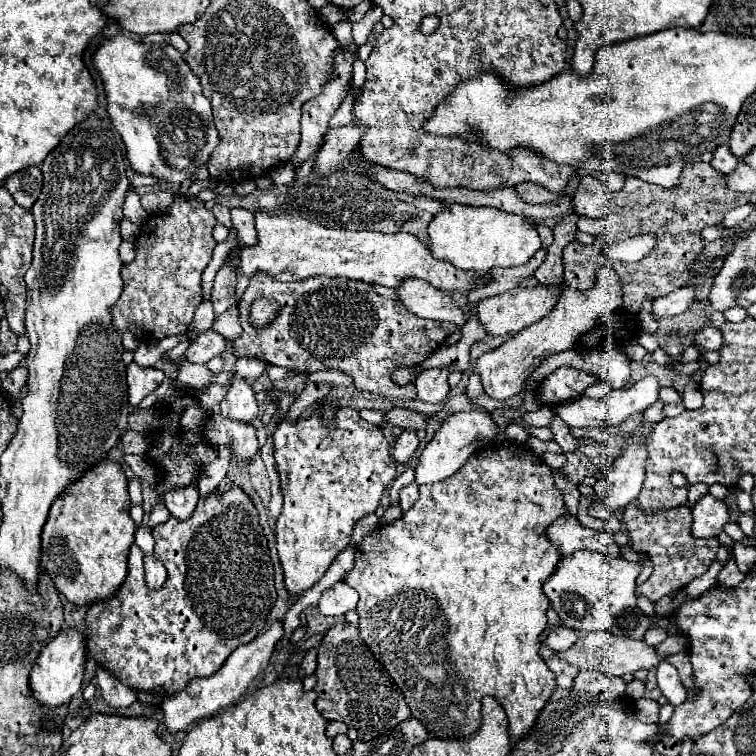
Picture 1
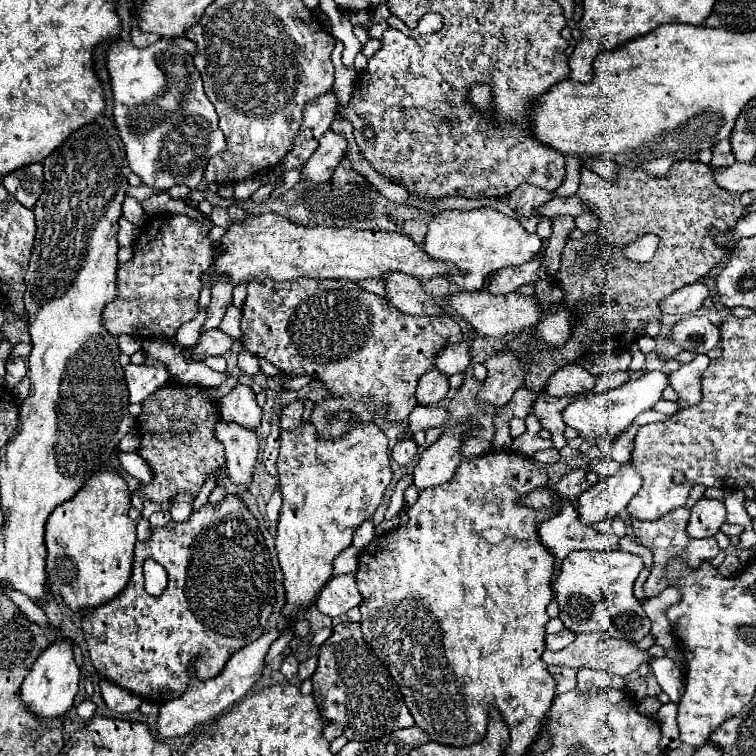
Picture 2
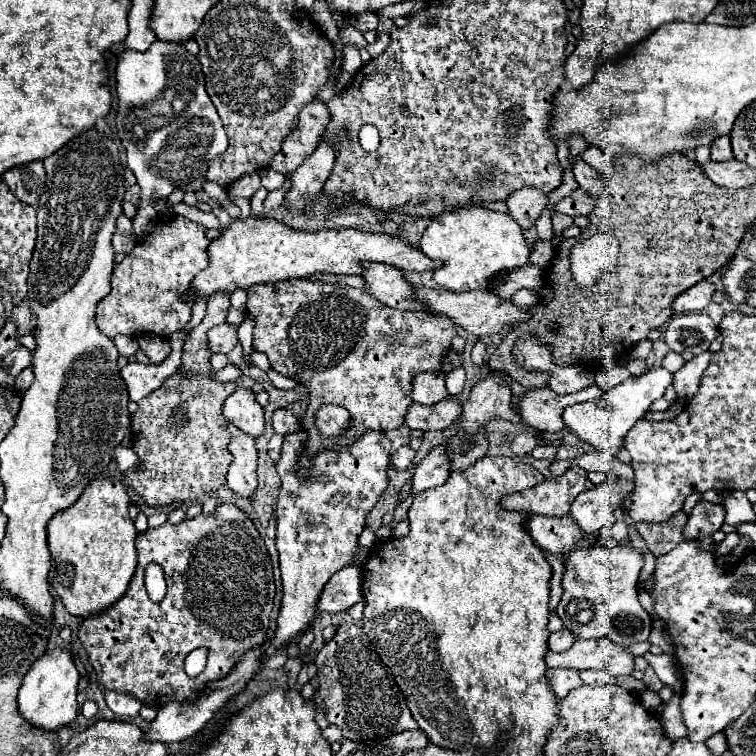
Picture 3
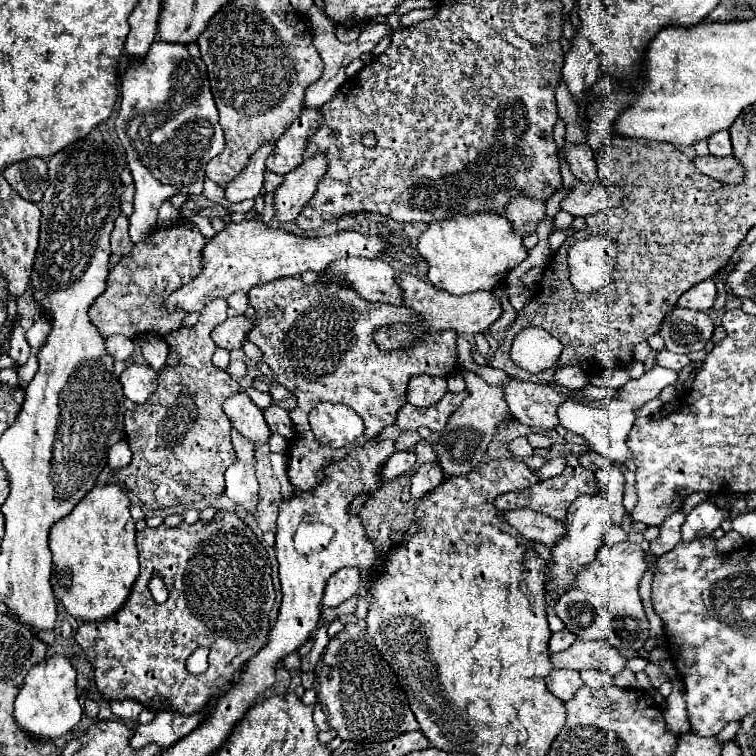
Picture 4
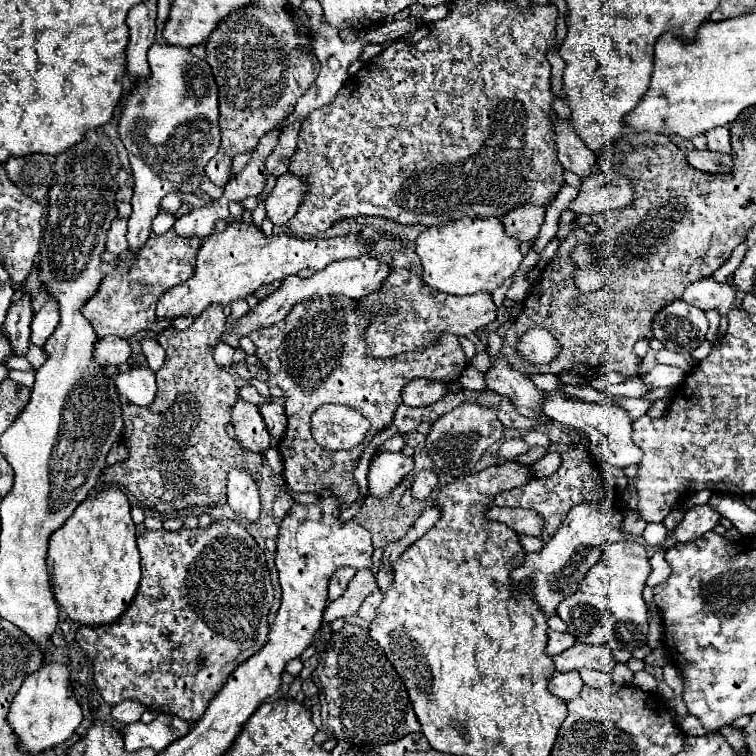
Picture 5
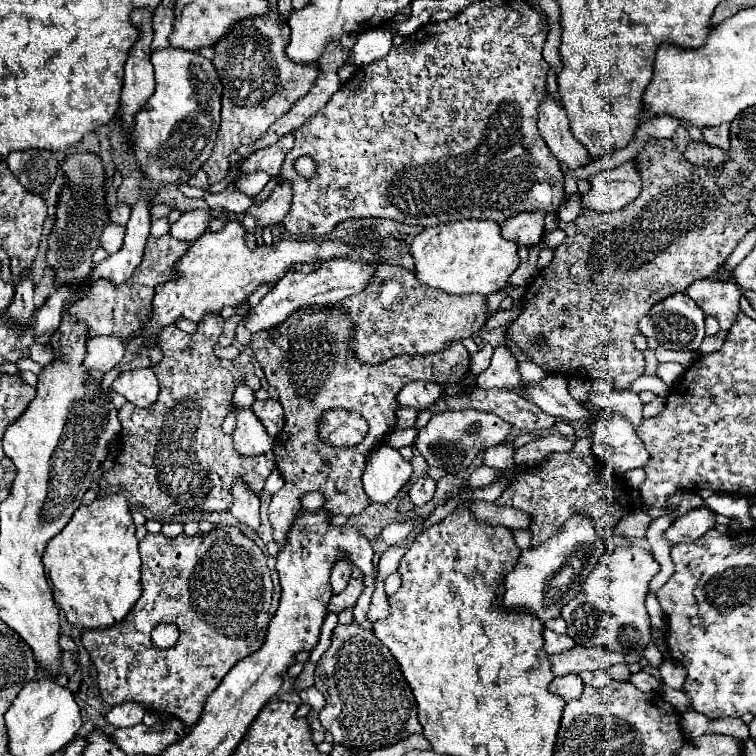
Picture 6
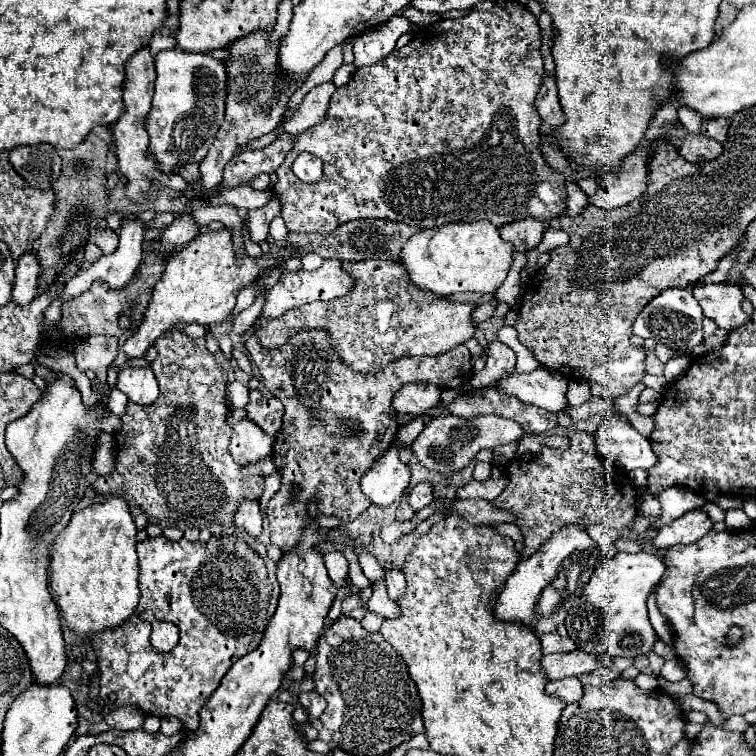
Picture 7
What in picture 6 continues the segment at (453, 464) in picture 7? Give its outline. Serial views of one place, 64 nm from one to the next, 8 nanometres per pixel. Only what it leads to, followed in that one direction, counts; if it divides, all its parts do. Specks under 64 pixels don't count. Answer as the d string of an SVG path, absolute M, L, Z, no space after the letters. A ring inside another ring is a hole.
M466 408L466 410L444 412L444 414L432 416L428 426L418 432L414 446L426 458L426 462L430 466L444 468L450 474L460 474L470 468L470 464L474 462L478 452L502 444L508 438L510 430L512 430L512 426L508 422L500 420L498 416L494 416L490 412Z

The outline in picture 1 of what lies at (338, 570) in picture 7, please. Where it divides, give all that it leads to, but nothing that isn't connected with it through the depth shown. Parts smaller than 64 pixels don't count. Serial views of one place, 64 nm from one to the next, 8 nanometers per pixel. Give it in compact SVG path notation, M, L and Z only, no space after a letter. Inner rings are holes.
M338 582L322 592L318 608L324 616L342 616L348 610L354 610L356 604L358 604L358 592L354 588L348 588L348 584Z

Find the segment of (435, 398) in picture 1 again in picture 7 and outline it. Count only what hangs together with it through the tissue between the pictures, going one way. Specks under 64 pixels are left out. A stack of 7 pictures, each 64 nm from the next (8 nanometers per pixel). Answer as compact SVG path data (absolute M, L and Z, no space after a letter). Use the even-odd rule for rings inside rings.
M412 382L404 384L396 396L394 396L394 410L396 414L410 414L410 416L420 416L428 408L436 406L440 400L440 388L434 384L424 384L424 382Z

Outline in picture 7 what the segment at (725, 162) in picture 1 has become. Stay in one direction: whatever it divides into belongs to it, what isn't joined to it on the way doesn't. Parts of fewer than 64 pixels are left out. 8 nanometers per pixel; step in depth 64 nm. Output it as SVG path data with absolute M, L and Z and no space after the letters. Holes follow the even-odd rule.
M704 120L702 122L702 134L724 144L726 136L728 136L728 126L730 126L730 120Z

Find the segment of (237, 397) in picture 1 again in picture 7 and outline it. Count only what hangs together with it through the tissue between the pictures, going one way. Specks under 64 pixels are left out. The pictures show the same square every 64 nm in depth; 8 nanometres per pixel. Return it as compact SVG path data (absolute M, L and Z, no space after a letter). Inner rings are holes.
M242 418L232 430L230 452L236 462L252 464L254 460L272 454L272 444L274 440L266 436L258 424L254 424L250 418Z

